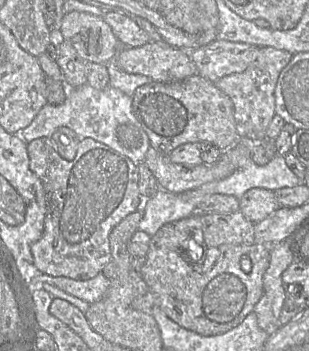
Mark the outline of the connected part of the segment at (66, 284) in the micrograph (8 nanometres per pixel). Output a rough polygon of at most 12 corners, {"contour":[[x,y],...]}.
{"contour":[[40,274],[31,283],[54,285],[89,304],[100,301],[111,280]]}

